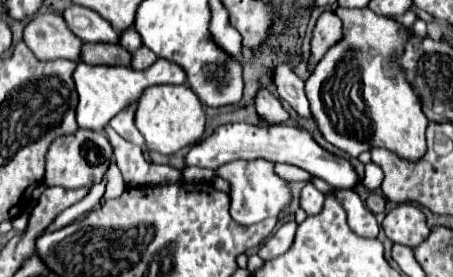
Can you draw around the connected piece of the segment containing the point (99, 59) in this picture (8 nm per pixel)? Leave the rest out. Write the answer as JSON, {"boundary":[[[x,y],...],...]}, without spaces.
{"boundary":[[[84,43],[82,61],[88,65],[124,65],[132,63],[132,53],[122,49],[122,45],[110,43]]]}

